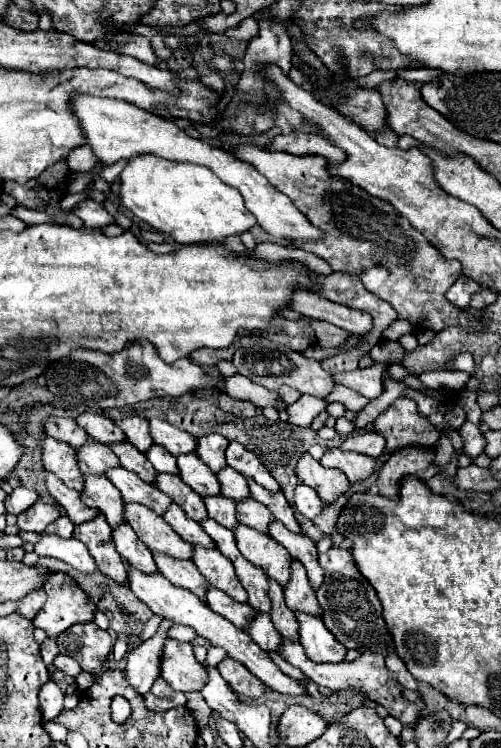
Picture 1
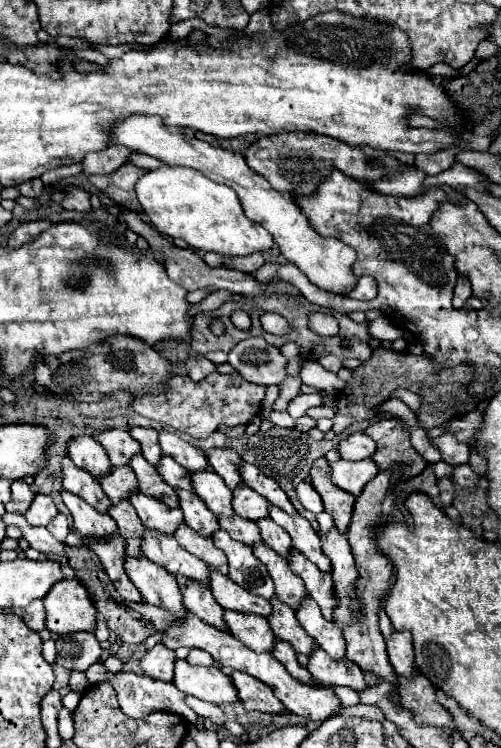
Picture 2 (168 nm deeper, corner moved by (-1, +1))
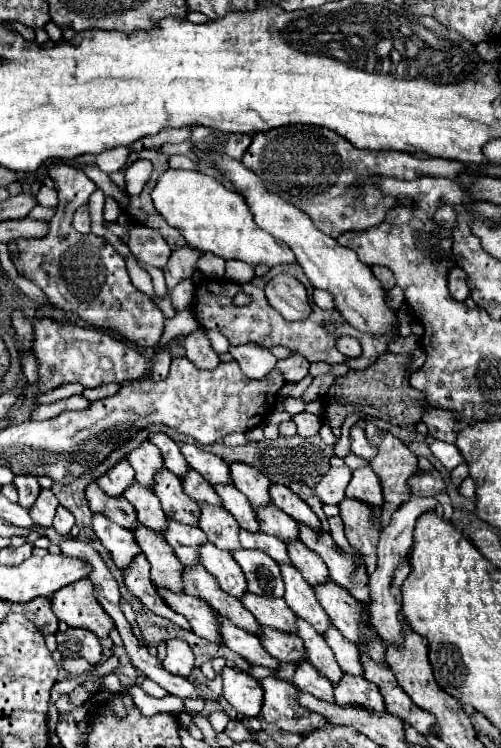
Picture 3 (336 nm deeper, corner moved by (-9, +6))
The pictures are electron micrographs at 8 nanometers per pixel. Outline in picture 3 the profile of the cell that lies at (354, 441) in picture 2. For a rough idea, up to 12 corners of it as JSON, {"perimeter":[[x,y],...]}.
{"perimeter":[[362,426],[350,428],[352,454],[372,460],[376,448]]}

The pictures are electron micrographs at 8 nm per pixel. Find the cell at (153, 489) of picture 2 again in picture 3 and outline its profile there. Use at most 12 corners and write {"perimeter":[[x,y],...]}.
{"perimeter":[[168,468],[154,474],[166,516],[198,526],[200,504],[184,494]]}

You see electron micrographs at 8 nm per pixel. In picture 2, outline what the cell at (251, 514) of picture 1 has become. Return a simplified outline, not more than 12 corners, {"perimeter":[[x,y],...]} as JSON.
{"perimeter":[[272,519],[256,523],[262,539],[282,557],[290,555],[292,539]]}

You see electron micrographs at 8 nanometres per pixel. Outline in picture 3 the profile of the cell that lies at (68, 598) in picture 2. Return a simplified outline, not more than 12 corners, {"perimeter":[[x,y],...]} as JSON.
{"perimeter":[[88,578],[58,590],[52,610],[70,628],[106,638],[114,628]]}

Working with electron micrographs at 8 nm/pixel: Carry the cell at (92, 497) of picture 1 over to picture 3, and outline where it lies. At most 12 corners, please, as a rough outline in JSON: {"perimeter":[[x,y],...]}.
{"perimeter":[[136,522],[134,534],[152,580],[182,592],[182,564],[156,530]]}

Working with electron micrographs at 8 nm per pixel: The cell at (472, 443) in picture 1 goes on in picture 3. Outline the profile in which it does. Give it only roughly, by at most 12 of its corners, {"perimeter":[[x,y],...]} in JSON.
{"perimeter":[[432,440],[430,450],[448,468],[464,462],[454,444]]}

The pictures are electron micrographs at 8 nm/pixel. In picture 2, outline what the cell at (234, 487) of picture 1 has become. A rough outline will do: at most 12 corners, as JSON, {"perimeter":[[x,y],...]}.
{"perimeter":[[246,485],[234,491],[232,507],[242,519],[270,517],[270,503]]}

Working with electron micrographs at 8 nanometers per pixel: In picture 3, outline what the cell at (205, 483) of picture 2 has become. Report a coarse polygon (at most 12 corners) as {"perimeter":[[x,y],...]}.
{"perimeter":[[232,484],[214,486],[240,528],[256,532],[256,514]]}

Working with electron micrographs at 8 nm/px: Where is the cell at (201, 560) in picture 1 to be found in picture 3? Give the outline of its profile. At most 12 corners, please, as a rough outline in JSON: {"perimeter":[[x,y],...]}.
{"perimeter":[[246,592],[240,602],[262,626],[296,632],[284,598]]}

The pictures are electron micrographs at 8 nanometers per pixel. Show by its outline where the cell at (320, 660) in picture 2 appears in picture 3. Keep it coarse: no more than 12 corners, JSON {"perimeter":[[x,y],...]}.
{"perimeter":[[344,674],[334,684],[340,706],[360,704],[384,712],[384,700],[374,682]]}

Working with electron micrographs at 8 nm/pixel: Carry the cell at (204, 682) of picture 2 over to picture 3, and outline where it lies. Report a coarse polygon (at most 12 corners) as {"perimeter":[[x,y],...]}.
{"perimeter":[[222,668],[222,696],[244,716],[260,714],[260,684]]}

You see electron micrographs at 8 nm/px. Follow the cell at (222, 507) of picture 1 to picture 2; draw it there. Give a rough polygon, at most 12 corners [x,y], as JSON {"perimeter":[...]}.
{"perimeter":[[238,515],[220,517],[220,527],[244,545],[262,543],[260,529]]}

